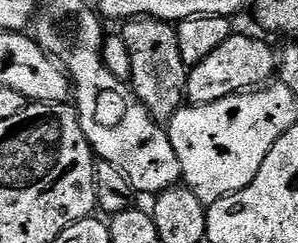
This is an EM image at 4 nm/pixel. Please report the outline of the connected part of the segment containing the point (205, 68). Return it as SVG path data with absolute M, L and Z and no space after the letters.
M235 32L227 40L223 40L223 44L219 44L219 48L215 48L215 52L207 56L207 60L190 69L185 96L191 106L215 104L215 100L223 100L232 94L243 94L247 90L266 85L278 70L275 50L257 38L248 38L241 32Z

